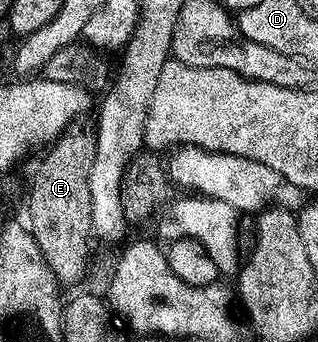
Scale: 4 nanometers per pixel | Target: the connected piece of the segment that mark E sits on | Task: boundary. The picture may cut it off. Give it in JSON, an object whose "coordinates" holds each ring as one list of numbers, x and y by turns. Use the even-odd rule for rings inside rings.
{"coordinates":[[66,133,47,150,48,156,40,163,36,176,32,179,32,192,28,195,28,219,26,226,32,232,32,239,44,258,57,284,76,283,84,275,84,257,88,253,88,239,92,235,92,218,90,217,90,191,88,178,90,165,96,156,96,141,91,134]]}

